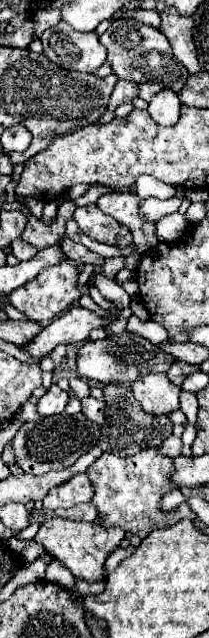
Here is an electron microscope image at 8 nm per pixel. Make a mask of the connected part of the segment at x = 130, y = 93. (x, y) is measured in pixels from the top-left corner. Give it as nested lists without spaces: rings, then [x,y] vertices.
[[[119,81],[113,89],[113,95],[111,95],[111,101],[109,101],[109,111],[115,111],[121,103],[131,101],[133,97],[137,97],[137,83]]]

